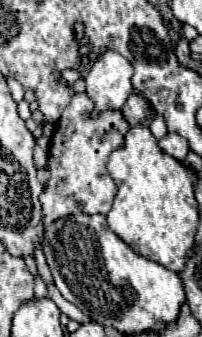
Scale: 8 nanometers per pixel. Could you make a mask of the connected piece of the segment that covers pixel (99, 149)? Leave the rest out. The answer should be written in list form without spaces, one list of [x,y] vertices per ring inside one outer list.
[[[74,94],[66,110],[62,112],[56,132],[50,142],[48,166],[50,180],[42,192],[42,224],[50,224],[62,216],[70,214],[108,214],[112,208],[112,200],[116,196],[116,184],[106,172],[106,162],[112,150],[124,144],[124,134],[130,124],[124,120],[122,112],[110,110],[98,114],[98,118],[90,118],[94,104],[86,94]]]

